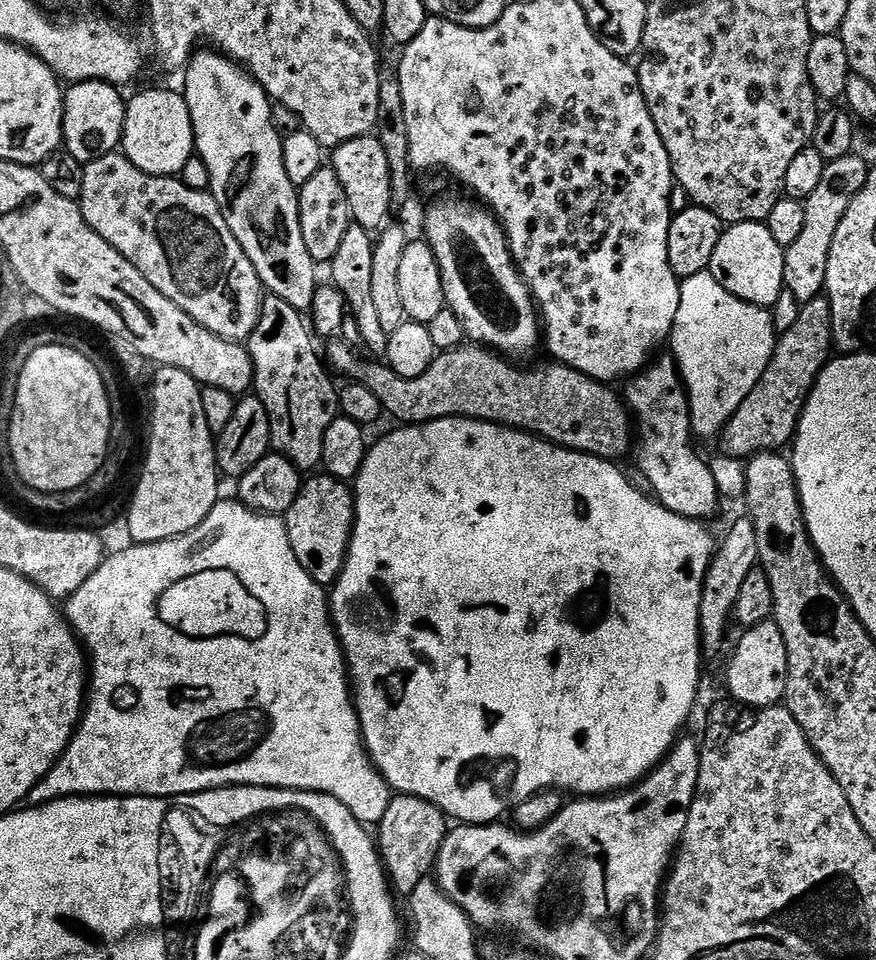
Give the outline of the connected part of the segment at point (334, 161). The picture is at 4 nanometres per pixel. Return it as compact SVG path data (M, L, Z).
M369 134L340 144L331 153L330 167L338 174L342 190L346 190L346 202L352 211L353 221L367 232L379 233L389 223L388 215L394 211L390 162L386 158L386 150L382 150L382 142Z

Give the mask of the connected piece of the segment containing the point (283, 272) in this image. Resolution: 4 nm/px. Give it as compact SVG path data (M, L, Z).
M197 51L188 61L188 73L184 76L182 87L184 100L190 106L190 118L196 135L195 155L206 162L210 170L212 197L226 218L226 226L230 226L230 234L238 238L238 246L246 250L246 258L254 262L254 270L258 270L258 278L265 289L271 295L282 298L282 302L290 302L290 306L299 312L311 313L318 287L318 265L310 258L310 250L306 250L306 241L302 239L302 222L298 218L298 188L290 182L282 162L284 142L272 121L273 101L247 68L219 51L211 51Z

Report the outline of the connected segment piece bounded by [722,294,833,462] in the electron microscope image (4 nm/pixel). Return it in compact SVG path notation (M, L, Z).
M820 295L810 302L800 305L800 313L790 330L779 333L776 349L754 390L746 394L746 402L738 406L738 410L728 419L728 425L722 429L724 436L724 452L736 462L744 462L758 455L759 452L780 452L793 443L796 428L800 425L800 414L804 410L804 403L812 392L818 374L828 365L832 347L832 315L827 295Z

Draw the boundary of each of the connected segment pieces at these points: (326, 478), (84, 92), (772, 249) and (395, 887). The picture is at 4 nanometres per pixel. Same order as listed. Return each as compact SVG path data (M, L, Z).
M327 474L313 475L301 483L298 498L283 521L290 534L290 550L294 550L298 566L302 566L302 570L306 570L314 582L325 586L335 584L348 557L352 527L356 521L353 489L345 481L335 480Z
M83 80L81 84L72 84L64 93L64 142L63 147L71 156L78 158L82 165L94 162L106 154L117 151L124 138L124 119L126 118L126 100L120 97L121 89L104 80Z
M746 222L725 227L718 247L714 250L714 258L710 258L708 271L712 273L714 282L730 290L734 298L742 298L742 302L750 302L759 308L769 310L775 308L778 298L786 290L784 287L784 249L778 246L778 242L774 242L774 234L770 234L768 225L764 222Z
M393 795L390 806L386 806L386 814L382 814L375 829L374 839L380 849L380 858L384 862L392 891L397 897L411 896L418 882L433 875L438 850L442 850L442 842L449 831L449 817L438 805L417 796Z

